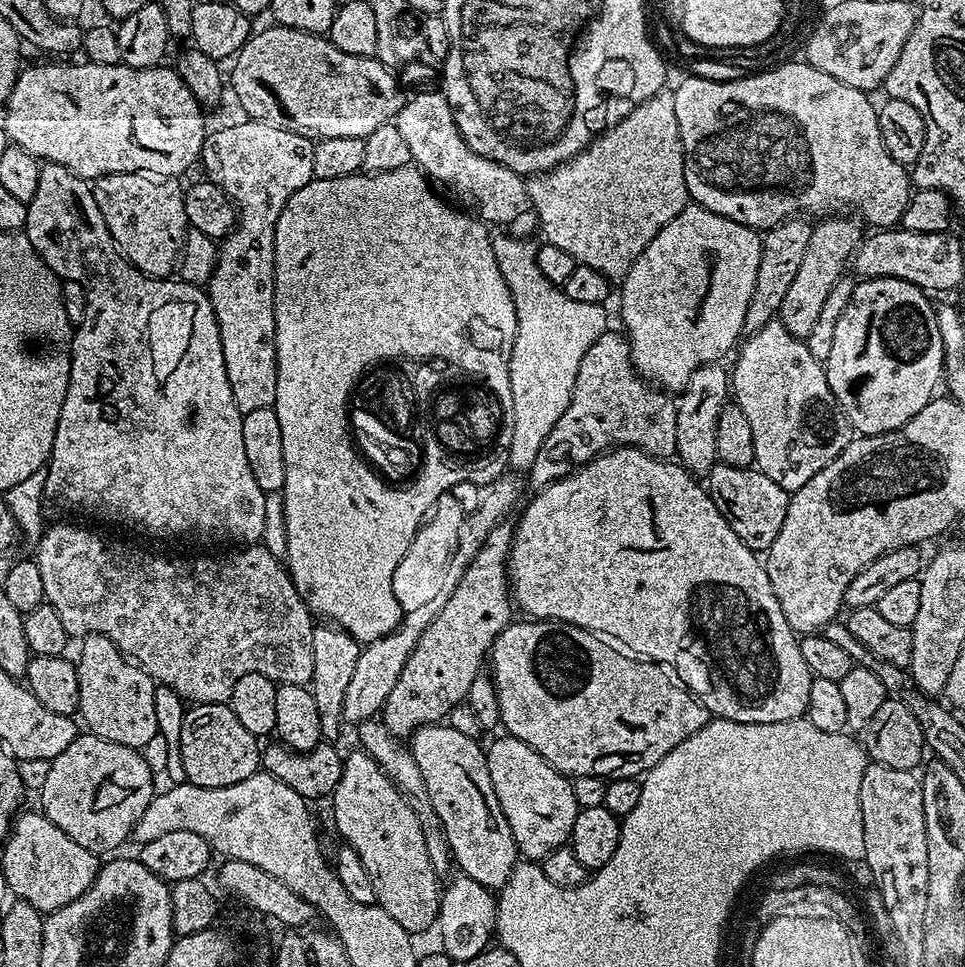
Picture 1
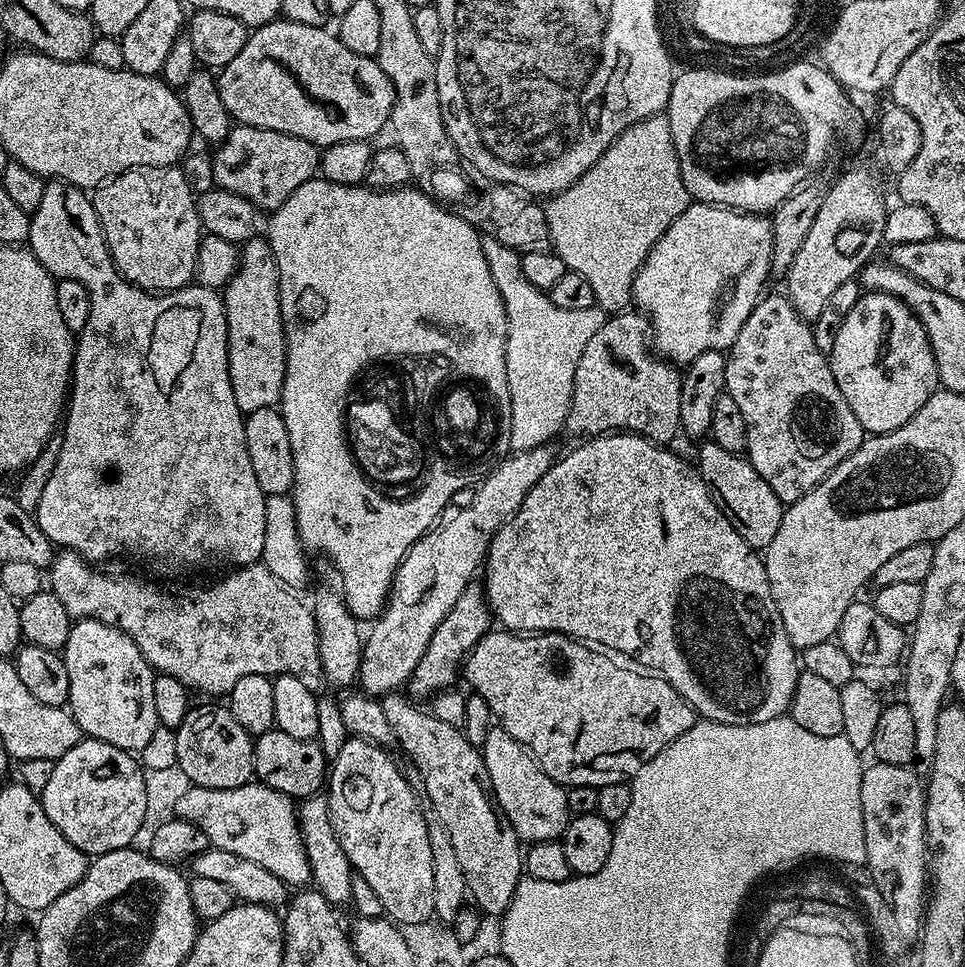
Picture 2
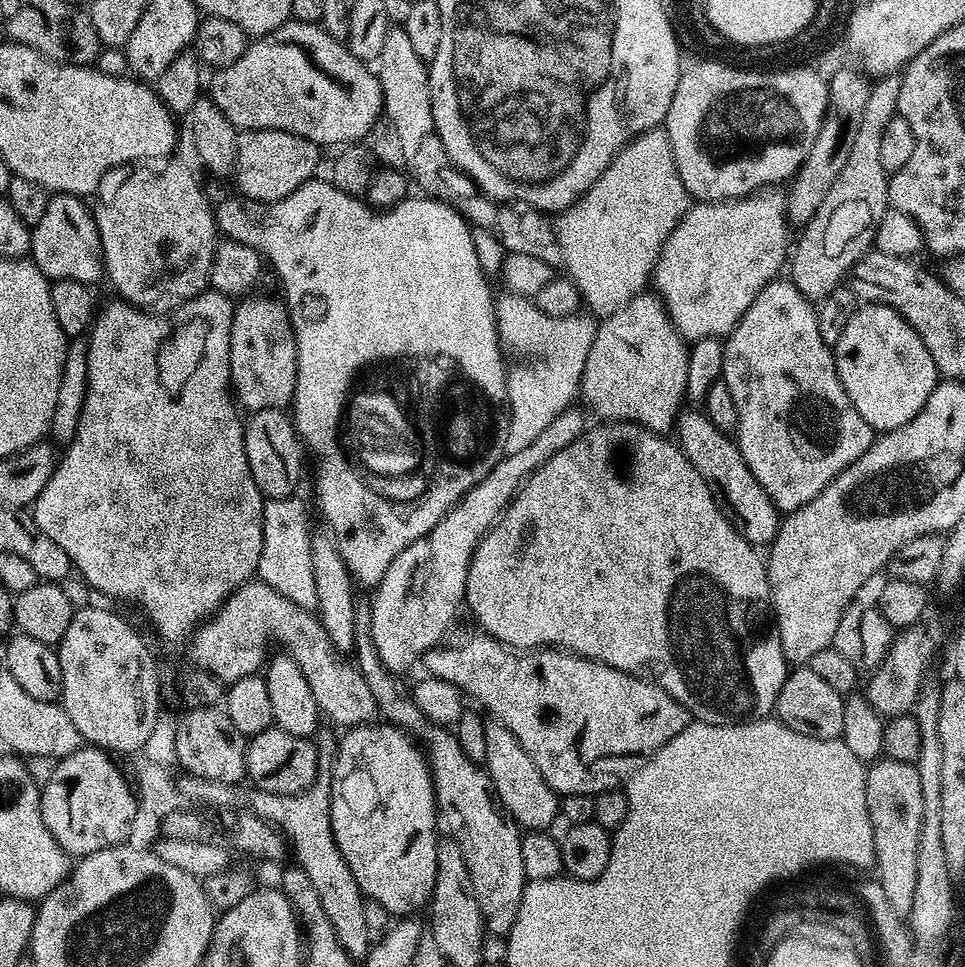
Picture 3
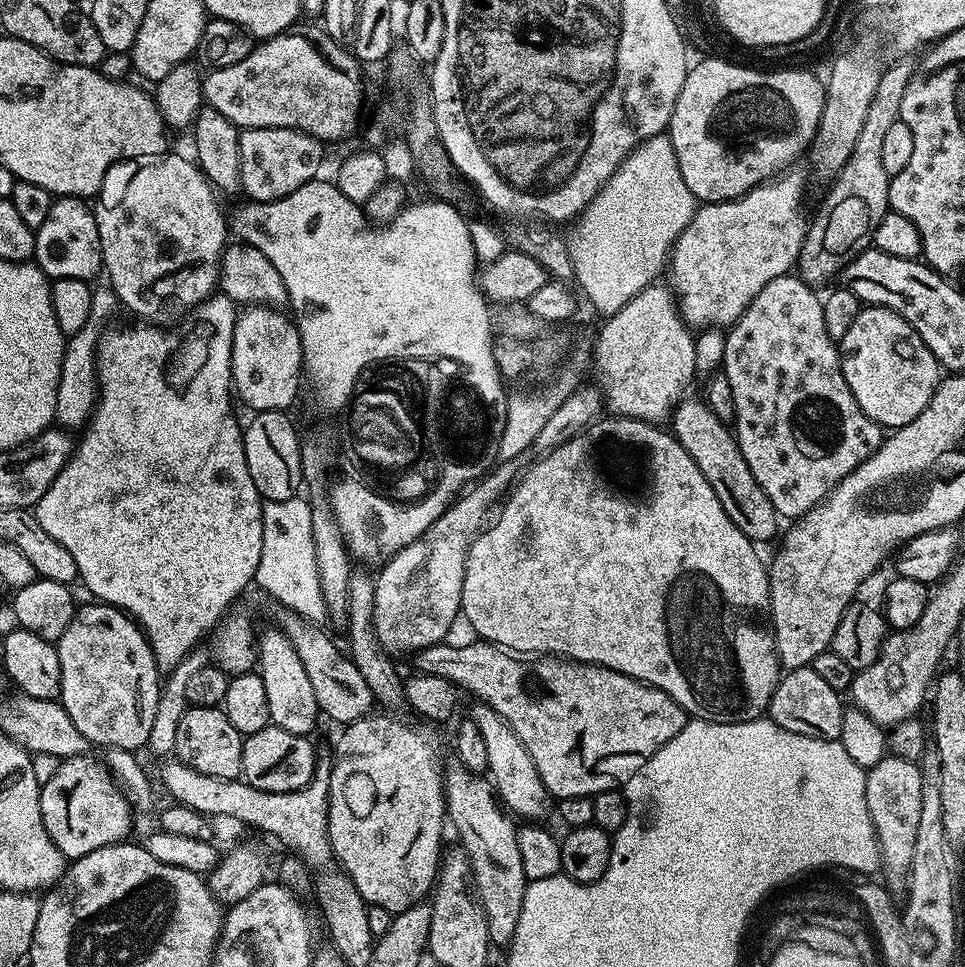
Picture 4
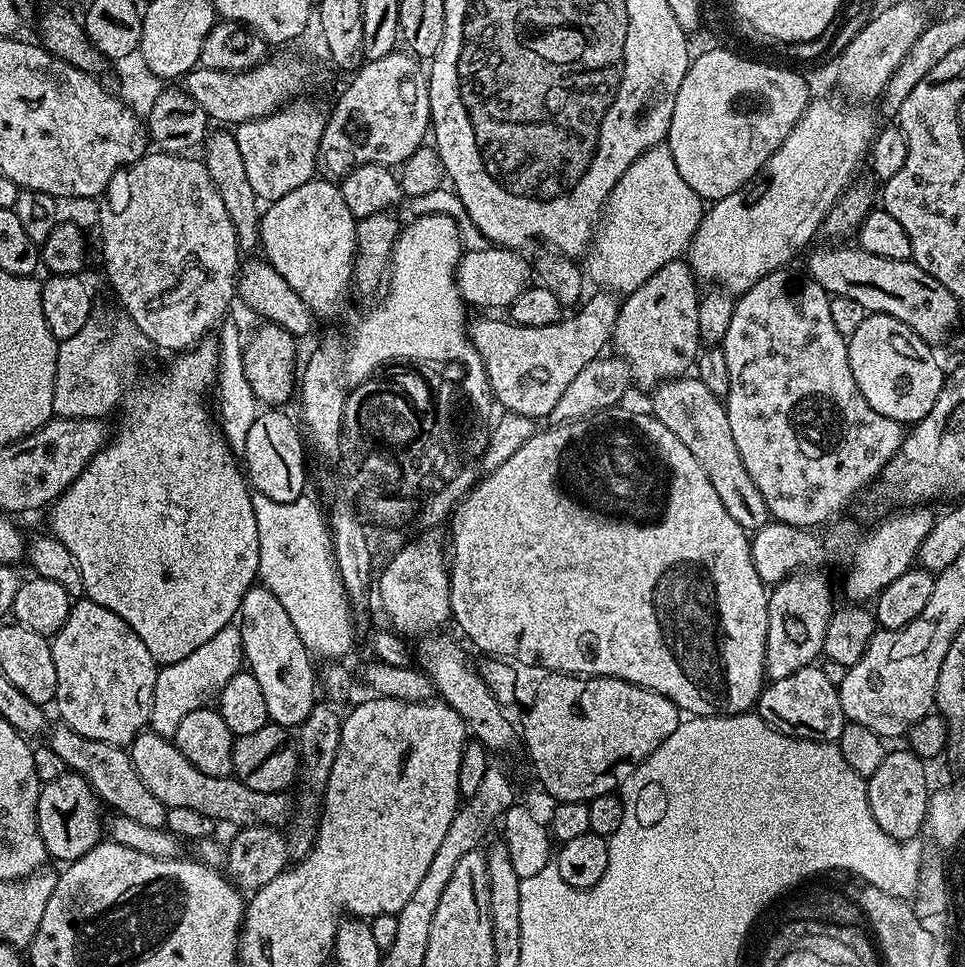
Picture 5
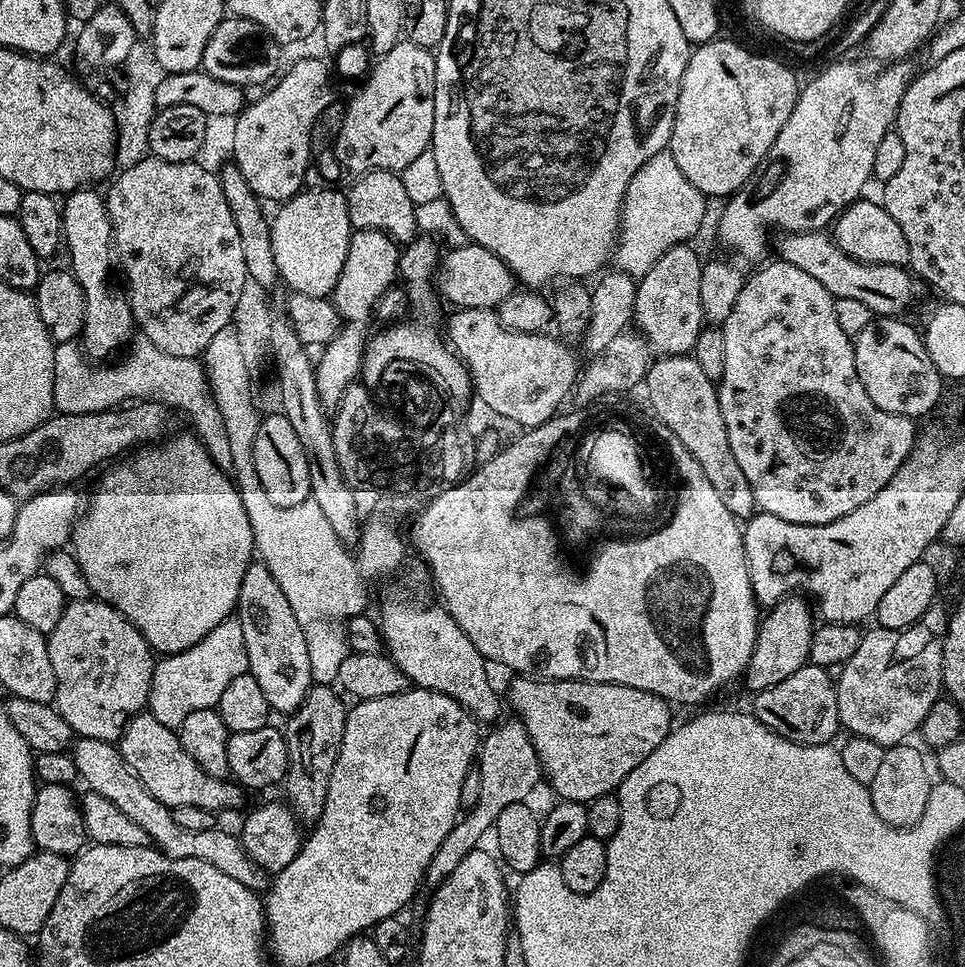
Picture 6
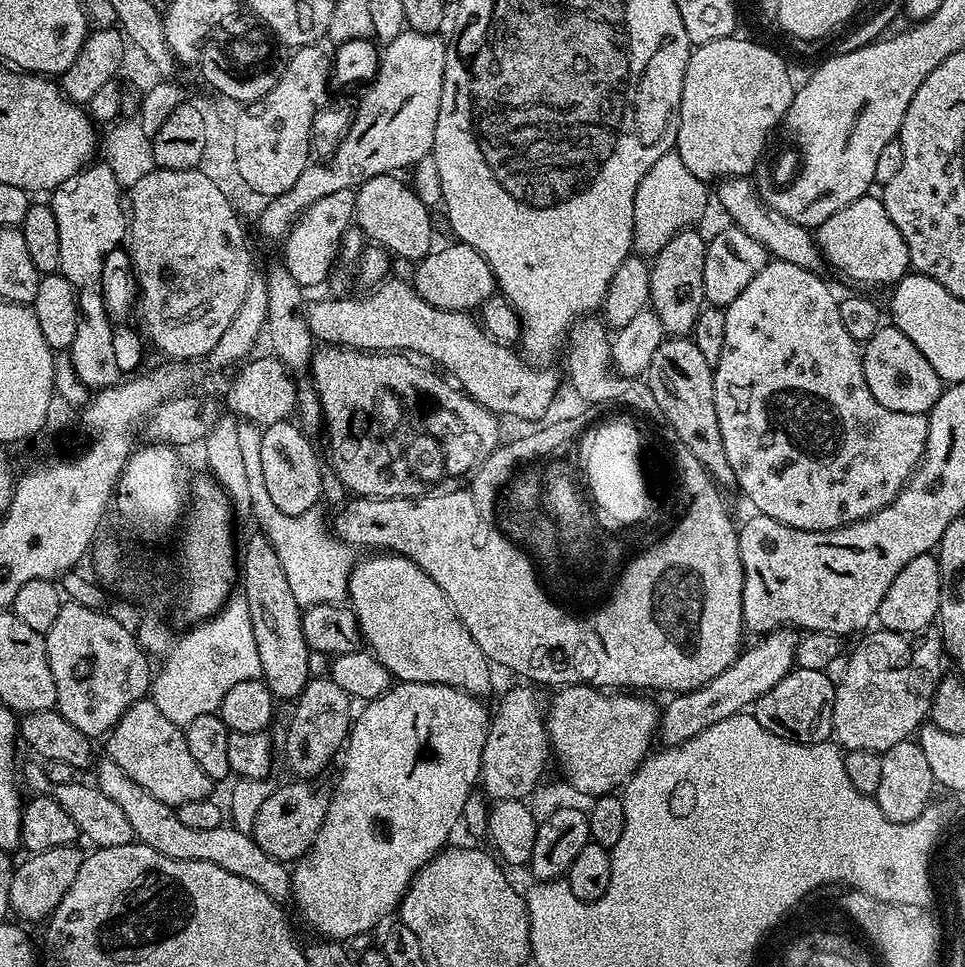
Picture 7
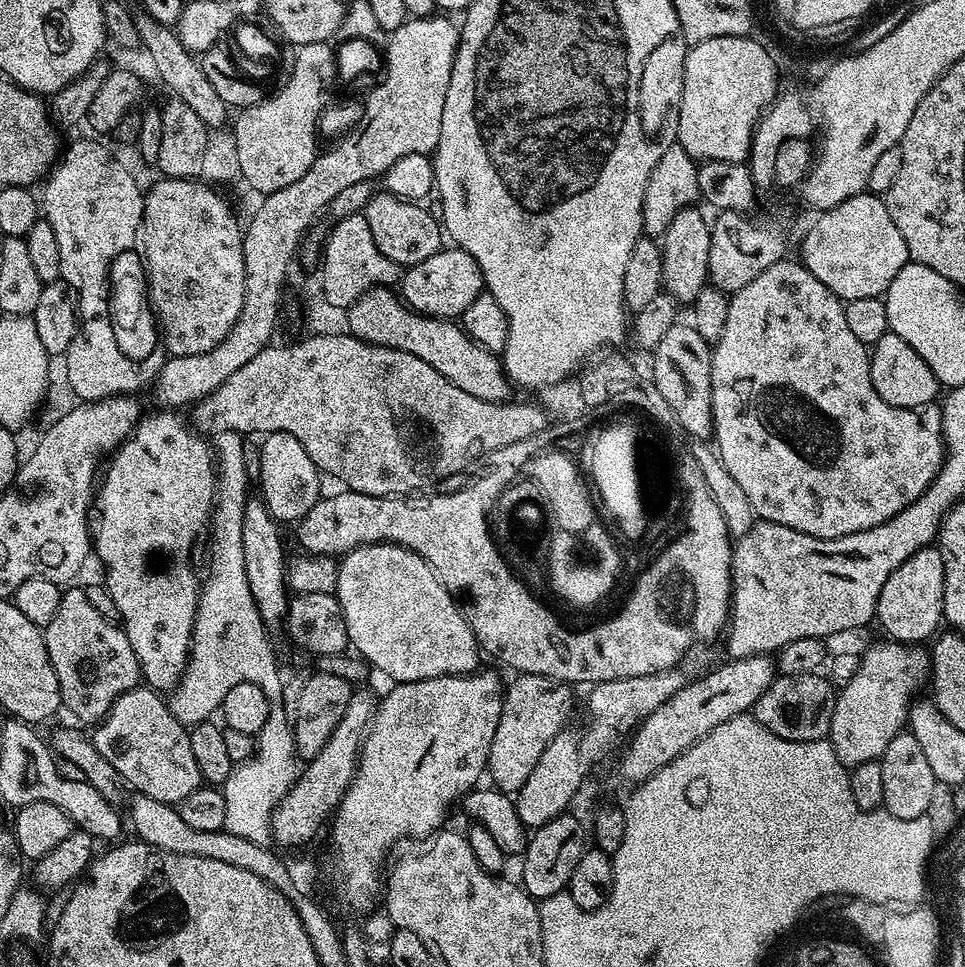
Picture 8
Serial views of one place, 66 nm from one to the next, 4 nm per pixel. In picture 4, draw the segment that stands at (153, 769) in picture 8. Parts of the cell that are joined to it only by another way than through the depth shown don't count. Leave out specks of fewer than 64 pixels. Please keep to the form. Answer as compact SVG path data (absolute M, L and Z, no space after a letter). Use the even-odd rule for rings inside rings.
M319 753L310 782L289 792L258 790L240 778L210 778L210 774L198 774L198 770L180 763L175 758L168 759L160 768L160 780L175 803L190 806L209 818L225 816L226 819L237 820L248 828L257 828L258 831L273 836L284 847L282 849L300 856L309 866L333 863L334 857L328 837L328 795L334 763L331 753Z

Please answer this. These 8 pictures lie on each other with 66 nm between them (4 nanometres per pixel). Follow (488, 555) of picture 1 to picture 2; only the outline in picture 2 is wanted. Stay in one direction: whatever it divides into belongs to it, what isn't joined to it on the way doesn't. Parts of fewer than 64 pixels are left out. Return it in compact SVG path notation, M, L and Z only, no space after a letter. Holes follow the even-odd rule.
M473 582L468 585L468 589L454 602L450 614L442 618L438 630L434 630L434 638L430 638L430 646L426 646L426 654L418 662L410 681L411 695L431 697L441 690L448 690L452 684L458 680L458 673L462 665L468 658L468 653L485 634L493 627L494 617L488 607L488 601L484 595L483 587L479 583Z

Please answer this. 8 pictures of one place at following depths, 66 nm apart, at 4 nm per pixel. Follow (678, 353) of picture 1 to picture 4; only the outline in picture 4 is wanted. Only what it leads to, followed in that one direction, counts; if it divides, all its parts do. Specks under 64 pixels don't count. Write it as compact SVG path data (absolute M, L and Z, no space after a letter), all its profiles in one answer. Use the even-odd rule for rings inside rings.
M780 174L757 184L736 200L723 200L720 204L697 207L694 218L690 218L690 226L682 230L672 247L670 272L672 268L671 283L680 295L680 310L689 325L735 324L736 319L748 309L750 302L754 302L758 290L766 286L766 282L770 282L775 276L787 276L797 267L802 242L809 226L806 216L804 220L804 184L796 176L784 175Z

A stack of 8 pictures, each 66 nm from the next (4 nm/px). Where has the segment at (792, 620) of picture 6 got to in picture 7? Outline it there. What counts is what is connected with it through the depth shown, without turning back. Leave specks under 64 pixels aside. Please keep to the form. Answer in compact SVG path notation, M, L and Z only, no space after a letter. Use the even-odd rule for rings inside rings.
M776 628L767 633L753 648L745 647L736 660L718 678L710 678L701 688L692 692L681 692L673 695L672 700L660 712L658 736L665 745L681 744L696 736L706 726L714 726L714 722L722 722L722 718L741 715L751 709L766 690L778 686L782 678L791 672L796 663L797 633L790 628Z

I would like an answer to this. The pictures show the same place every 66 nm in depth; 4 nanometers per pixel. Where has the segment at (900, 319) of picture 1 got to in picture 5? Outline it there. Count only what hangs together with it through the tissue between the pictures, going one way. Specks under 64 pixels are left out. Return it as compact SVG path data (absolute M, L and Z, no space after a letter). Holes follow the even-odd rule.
M885 312L865 315L862 326L858 326L847 341L850 374L854 374L858 390L862 390L862 398L866 398L878 414L894 418L901 426L914 425L930 414L930 406L938 402L938 394L944 389L946 379L945 369L940 369L932 353L935 352L933 345L910 330L910 326Z

